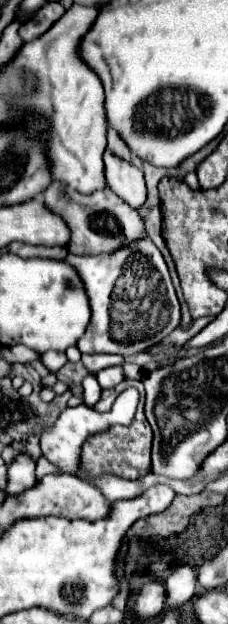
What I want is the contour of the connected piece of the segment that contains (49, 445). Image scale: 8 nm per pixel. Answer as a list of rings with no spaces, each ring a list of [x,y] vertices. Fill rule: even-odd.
[[[128,387],[114,403],[114,407],[107,413],[98,413],[86,405],[78,405],[78,407],[68,407],[62,411],[62,415],[58,417],[58,421],[44,431],[42,439],[40,439],[40,447],[42,447],[42,453],[44,457],[54,463],[60,473],[72,473],[72,475],[80,475],[84,479],[84,473],[80,469],[80,447],[88,441],[88,437],[92,435],[98,435],[102,431],[106,431],[108,427],[113,425],[129,425],[134,417],[134,411],[136,411],[136,405],[138,405],[138,391],[134,387]]]

